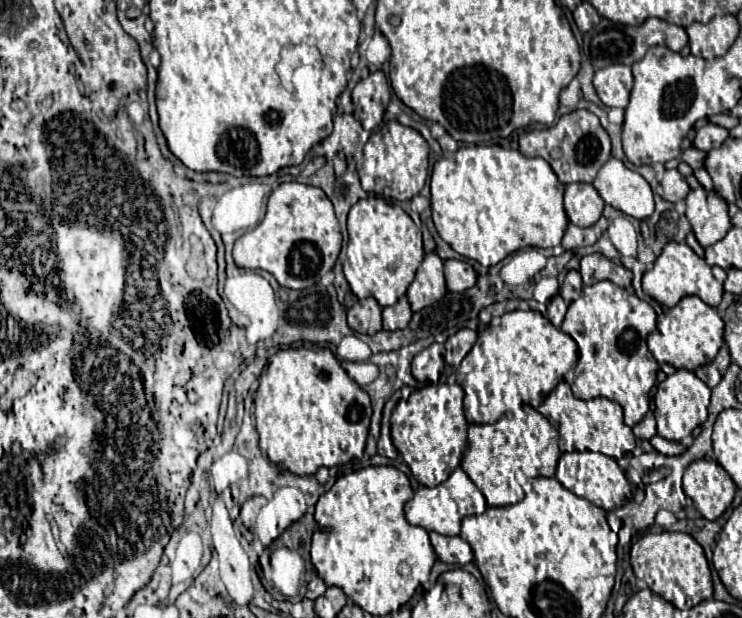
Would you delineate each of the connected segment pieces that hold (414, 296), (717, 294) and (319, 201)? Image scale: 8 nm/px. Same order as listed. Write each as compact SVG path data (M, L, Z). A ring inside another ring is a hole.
M430 252L426 254L424 262L420 264L414 282L408 288L408 300L414 312L438 302L446 294L446 280L444 280L444 260Z
M668 242L662 250L662 254L656 258L654 266L650 270L644 272L642 276L642 288L644 288L644 294L648 294L650 298L654 298L658 304L662 306L668 306L672 308L674 304L678 304L684 296L698 296L700 300L704 300L708 306L718 306L720 300L722 300L722 294L724 294L724 284L726 280L726 272L720 268L720 266L708 266L702 258L698 258L692 248L686 244L686 242Z
M284 182L280 184L276 190L272 190L270 198L268 198L268 210L264 220L254 228L244 232L236 244L234 244L234 260L240 268L262 268L274 274L274 278L280 282L280 286L286 288L294 288L294 290L304 290L314 286L326 272L332 270L332 266L336 264L336 258L340 254L340 244L342 244L342 234L338 228L338 220L334 216L334 208L332 202L328 200L328 196L316 188L316 186L308 186L308 184L300 184L300 182Z

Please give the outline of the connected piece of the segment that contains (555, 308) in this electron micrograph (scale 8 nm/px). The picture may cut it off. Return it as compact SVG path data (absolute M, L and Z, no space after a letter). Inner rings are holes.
M554 296L554 298L548 302L548 320L550 320L554 326L560 326L562 320L564 320L566 308L568 308L568 304L566 304L560 296Z

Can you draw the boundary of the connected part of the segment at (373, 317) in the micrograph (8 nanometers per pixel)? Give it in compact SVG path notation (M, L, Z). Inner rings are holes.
M364 298L348 308L348 326L358 334L376 334L382 330L382 306L374 298Z

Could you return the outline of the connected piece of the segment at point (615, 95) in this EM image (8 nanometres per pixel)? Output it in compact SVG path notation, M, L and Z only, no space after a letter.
M612 64L594 74L594 88L606 106L626 108L632 90L632 70L626 64Z

